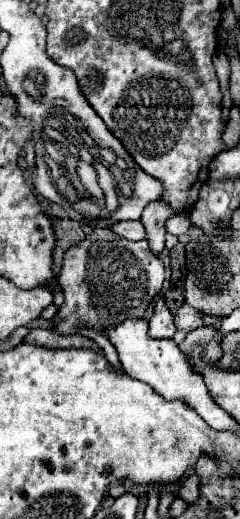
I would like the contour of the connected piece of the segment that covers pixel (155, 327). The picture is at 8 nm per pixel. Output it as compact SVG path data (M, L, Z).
M159 299L155 303L153 315L149 319L149 337L153 339L173 339L175 335L175 323L173 323L173 313L165 307L165 301Z

